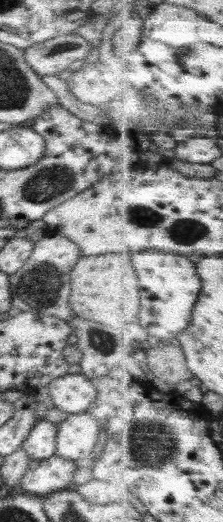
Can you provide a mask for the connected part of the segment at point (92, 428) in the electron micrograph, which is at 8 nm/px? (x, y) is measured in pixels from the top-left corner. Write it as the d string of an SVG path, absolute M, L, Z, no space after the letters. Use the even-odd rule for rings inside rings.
M69 414L58 426L56 454L76 464L90 463L101 446L102 431L94 416Z

